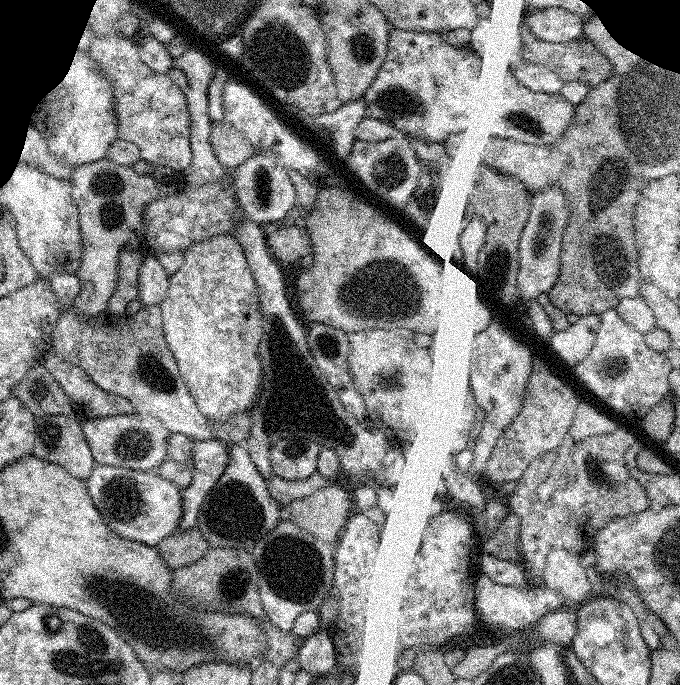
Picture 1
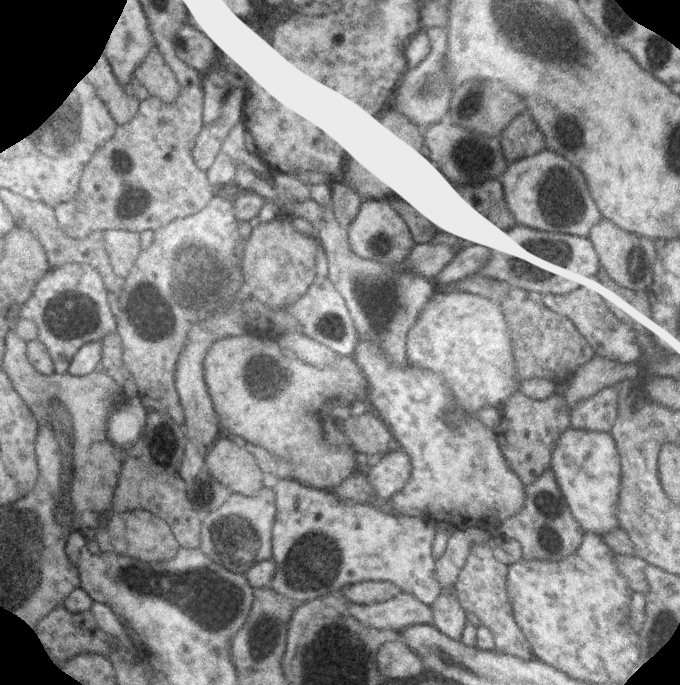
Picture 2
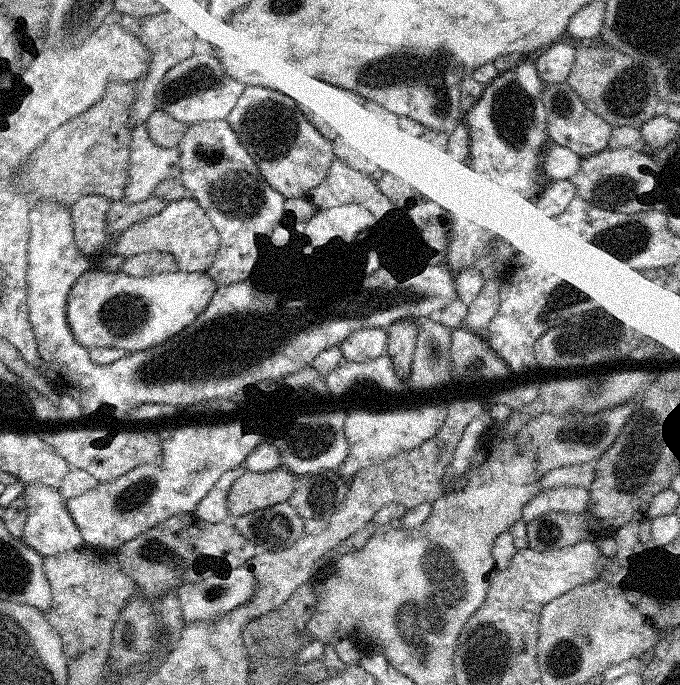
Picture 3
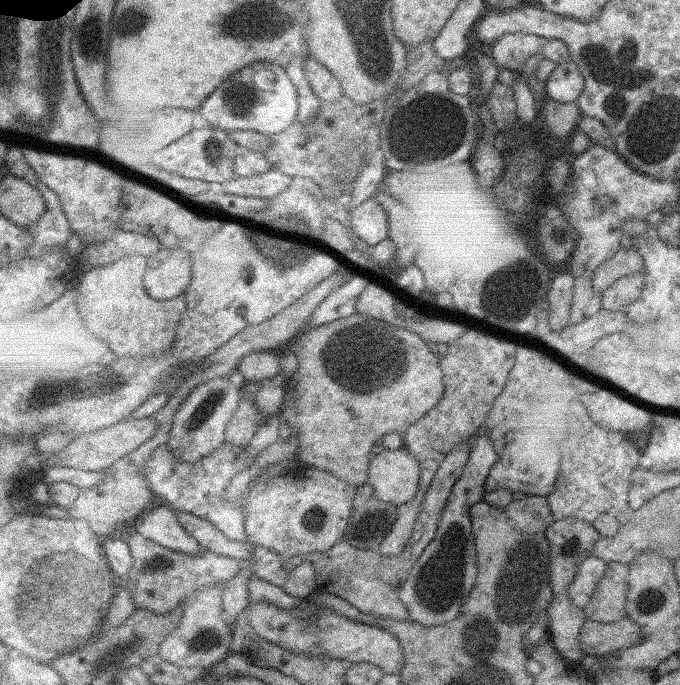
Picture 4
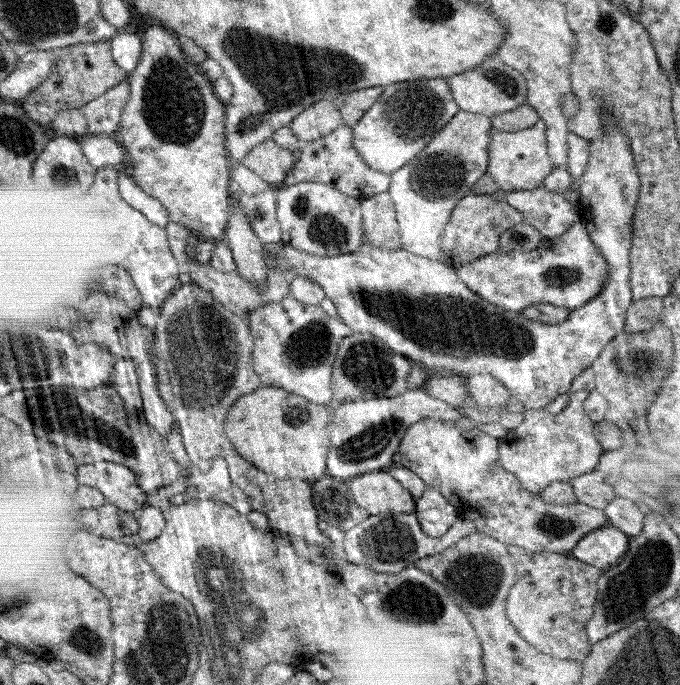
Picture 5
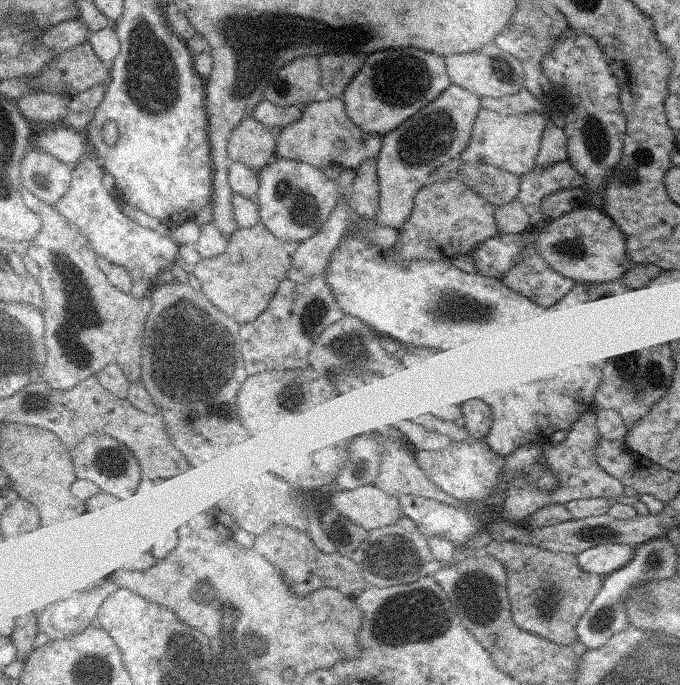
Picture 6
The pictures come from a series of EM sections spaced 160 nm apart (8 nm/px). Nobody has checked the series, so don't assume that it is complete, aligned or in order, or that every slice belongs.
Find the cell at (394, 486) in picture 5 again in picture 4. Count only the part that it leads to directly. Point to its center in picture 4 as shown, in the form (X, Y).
(393, 477)

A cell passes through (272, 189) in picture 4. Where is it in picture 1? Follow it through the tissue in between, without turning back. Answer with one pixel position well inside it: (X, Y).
(210, 458)

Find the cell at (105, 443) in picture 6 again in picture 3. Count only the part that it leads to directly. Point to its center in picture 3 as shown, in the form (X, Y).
(581, 476)

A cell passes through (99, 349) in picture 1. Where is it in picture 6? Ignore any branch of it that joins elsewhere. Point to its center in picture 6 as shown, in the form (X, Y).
(496, 186)

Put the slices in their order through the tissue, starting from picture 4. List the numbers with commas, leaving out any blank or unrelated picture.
4, 1, 2, 6, 5, 3

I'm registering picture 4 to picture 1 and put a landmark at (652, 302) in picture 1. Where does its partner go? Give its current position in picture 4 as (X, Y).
(576, 548)

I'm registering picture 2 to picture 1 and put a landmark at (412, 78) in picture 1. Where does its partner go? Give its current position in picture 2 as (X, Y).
(202, 629)

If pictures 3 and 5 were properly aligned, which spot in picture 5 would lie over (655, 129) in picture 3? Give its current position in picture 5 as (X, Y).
(34, 110)

